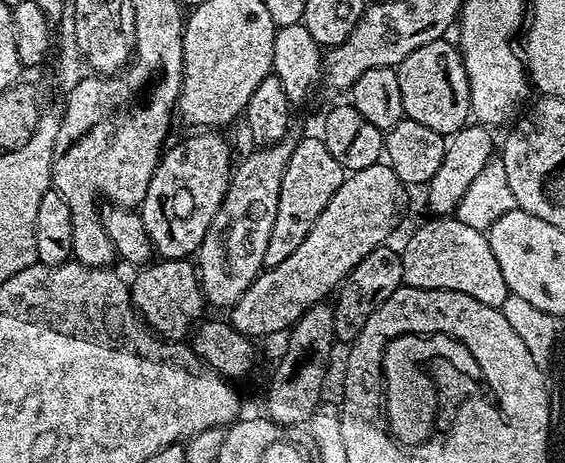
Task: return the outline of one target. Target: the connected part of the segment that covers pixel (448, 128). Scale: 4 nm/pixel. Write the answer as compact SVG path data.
M450 40L434 41L425 43L425 47L417 47L397 66L397 83L401 83L401 107L406 120L416 121L432 131L444 135L458 133L464 125L468 124L471 117L471 100L469 99L469 79L463 66L463 57L460 56L458 48L450 45Z

